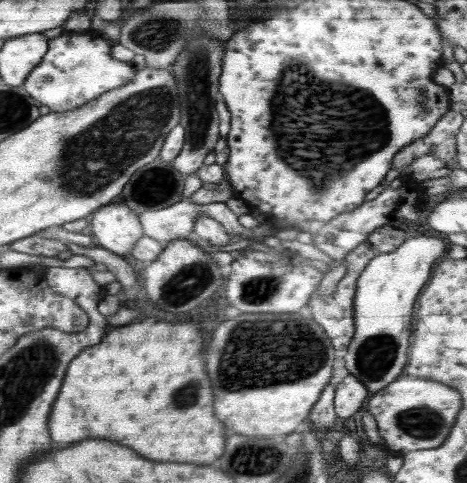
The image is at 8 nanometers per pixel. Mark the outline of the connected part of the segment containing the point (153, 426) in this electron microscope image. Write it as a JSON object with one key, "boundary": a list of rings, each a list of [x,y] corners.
{"boundary":[[[145,320],[121,326],[109,332],[101,344],[83,350],[71,360],[47,422],[55,448],[65,448],[65,444],[75,444],[87,438],[103,438],[127,446],[147,460],[189,462],[197,466],[215,462],[223,455],[225,438],[230,433],[213,416],[213,394],[207,372],[203,370],[201,342],[201,332],[193,324]]]}

